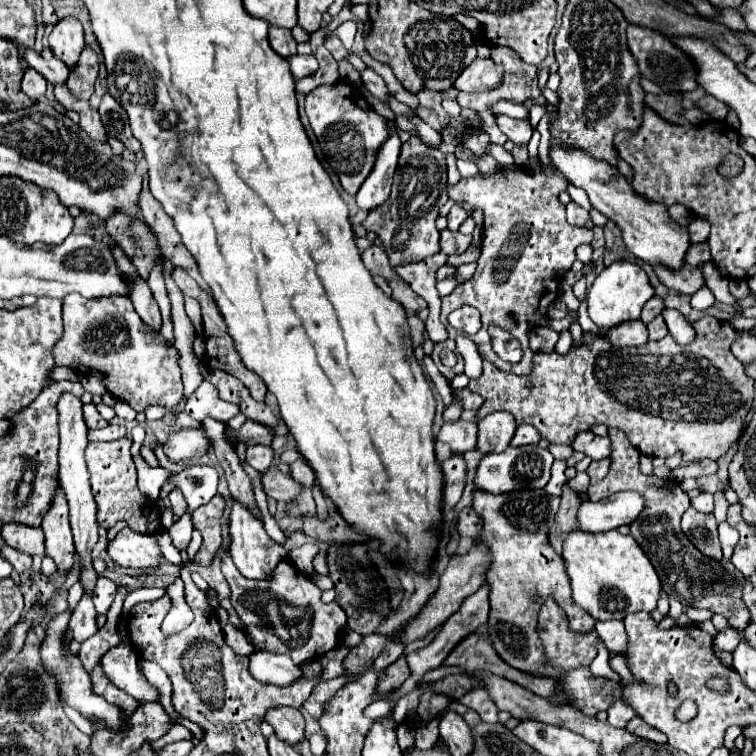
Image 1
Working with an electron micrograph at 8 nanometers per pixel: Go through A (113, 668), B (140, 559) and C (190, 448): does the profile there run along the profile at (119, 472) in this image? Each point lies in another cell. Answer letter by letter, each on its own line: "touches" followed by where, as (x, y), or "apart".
A: apart
B: touches (138, 531)
C: apart

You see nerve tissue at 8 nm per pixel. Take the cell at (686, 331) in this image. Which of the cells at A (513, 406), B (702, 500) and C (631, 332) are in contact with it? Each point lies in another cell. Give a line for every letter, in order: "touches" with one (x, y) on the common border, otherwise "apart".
A: touches (689, 343)
B: apart
C: apart

